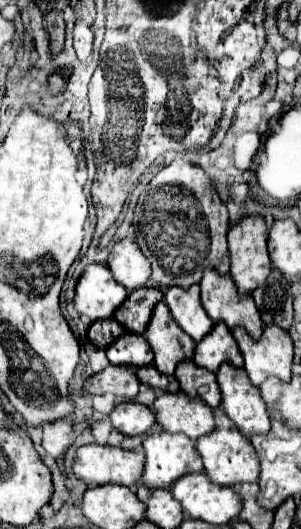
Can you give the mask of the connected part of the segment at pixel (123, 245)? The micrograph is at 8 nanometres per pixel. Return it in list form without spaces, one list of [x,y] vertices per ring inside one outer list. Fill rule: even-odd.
[[[130,238],[120,240],[108,256],[108,268],[116,282],[120,282],[128,292],[148,286],[150,262],[146,262],[138,244]]]

